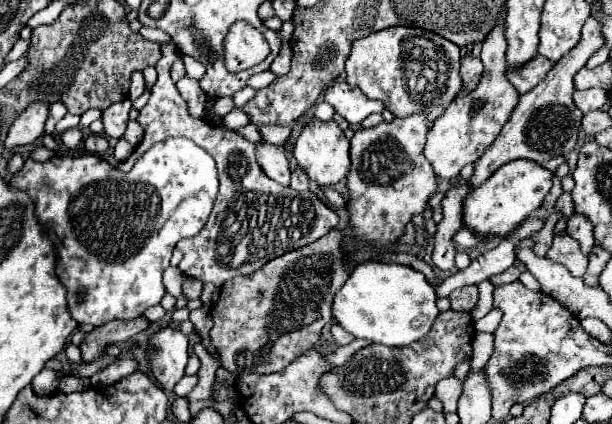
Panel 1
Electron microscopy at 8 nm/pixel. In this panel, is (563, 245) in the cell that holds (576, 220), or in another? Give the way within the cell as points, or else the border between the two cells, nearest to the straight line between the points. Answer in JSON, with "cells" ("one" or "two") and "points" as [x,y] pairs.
{"cells":"two","points":[[565,232],[566,234],[569,234],[573,239],[575,239],[575,241],[579,242],[581,253],[584,253],[585,257],[588,258]]}

